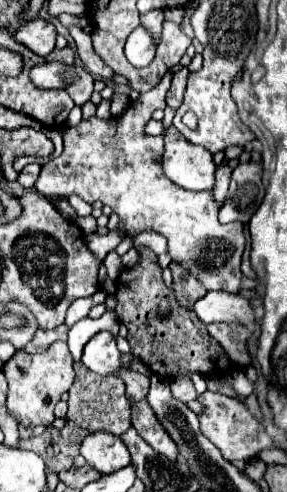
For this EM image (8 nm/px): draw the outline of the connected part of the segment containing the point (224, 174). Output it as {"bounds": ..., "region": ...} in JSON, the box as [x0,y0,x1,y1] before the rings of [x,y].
{"bounds":[210,166,232,202],"region":[[[220,166],[220,168],[216,170],[216,182],[214,182],[214,188],[210,190],[212,196],[214,196],[214,200],[222,202],[222,200],[226,198],[228,184],[230,184],[230,174],[232,174],[232,170],[230,170],[228,166]]]}

